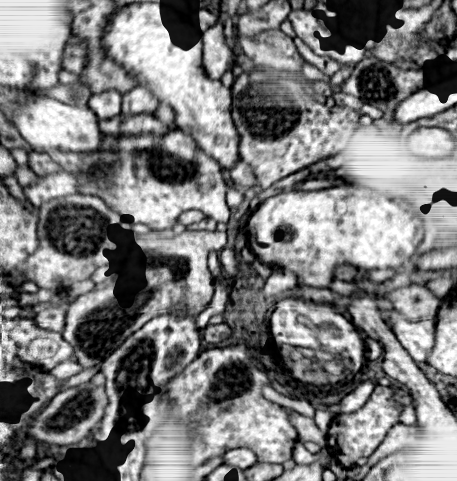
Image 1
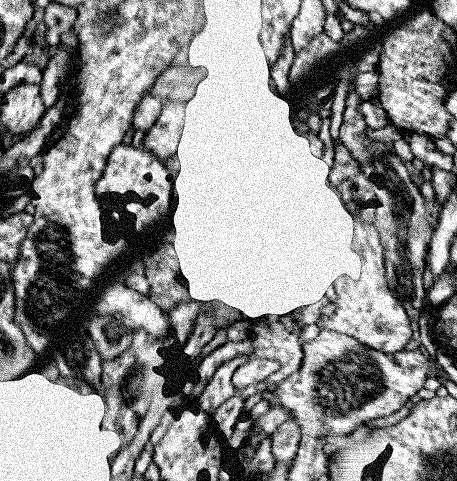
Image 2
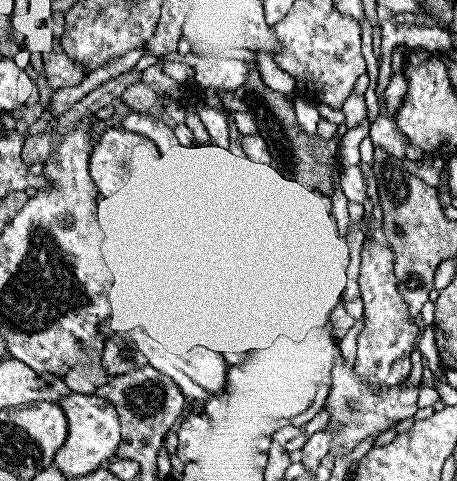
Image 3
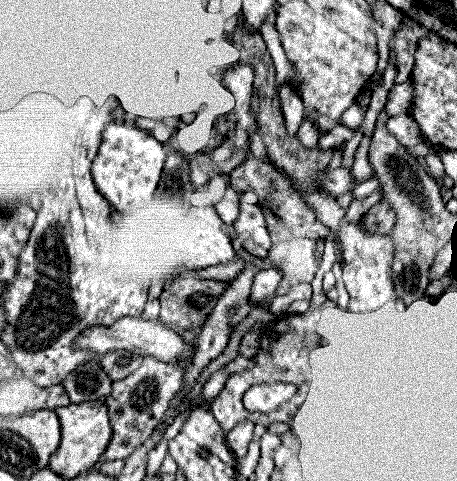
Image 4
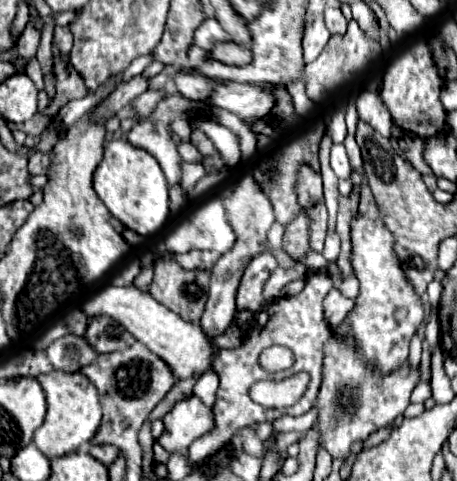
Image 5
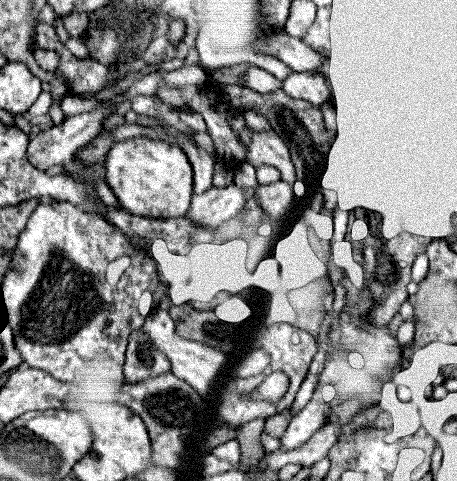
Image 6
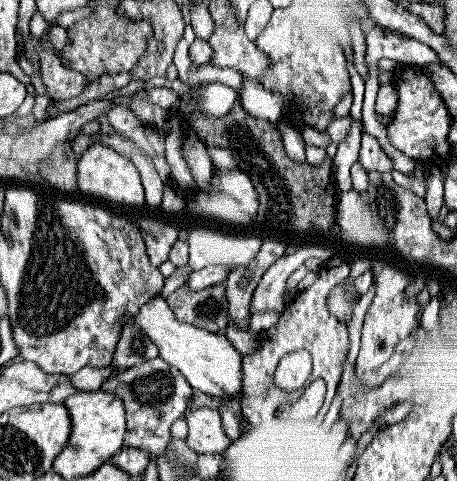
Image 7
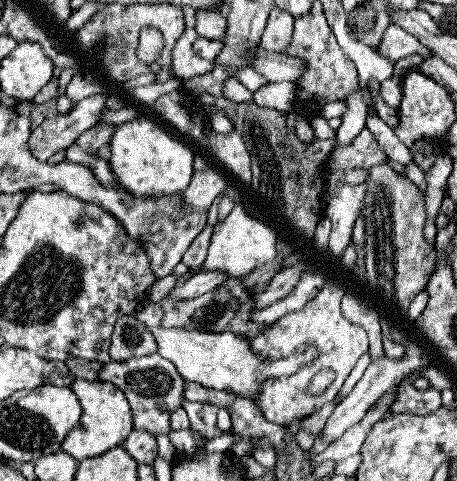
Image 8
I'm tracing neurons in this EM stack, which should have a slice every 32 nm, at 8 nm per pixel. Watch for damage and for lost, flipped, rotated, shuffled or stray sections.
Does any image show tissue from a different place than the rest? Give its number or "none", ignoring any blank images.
1

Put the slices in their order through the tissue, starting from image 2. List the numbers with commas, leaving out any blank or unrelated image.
2, 4, 5, 3, 7, 6, 8

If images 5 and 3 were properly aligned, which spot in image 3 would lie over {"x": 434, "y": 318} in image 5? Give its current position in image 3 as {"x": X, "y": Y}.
{"x": 430, "y": 334}

